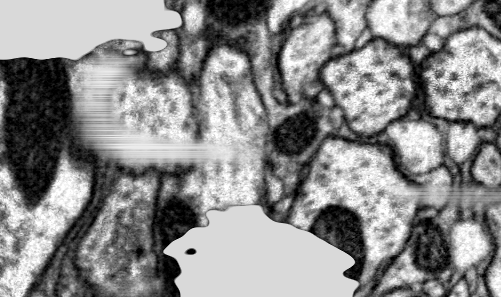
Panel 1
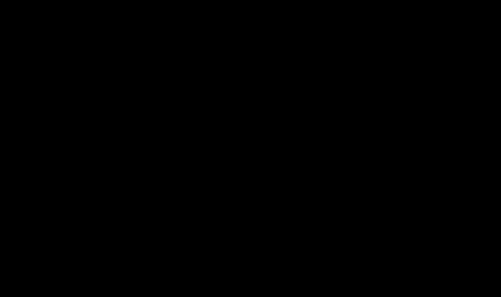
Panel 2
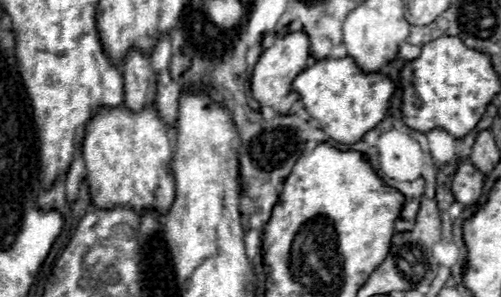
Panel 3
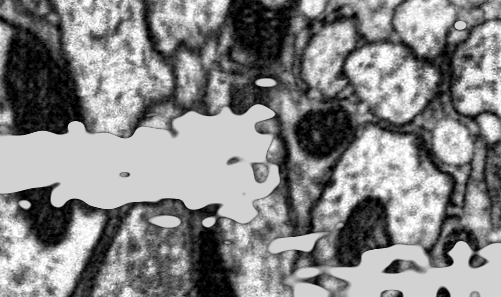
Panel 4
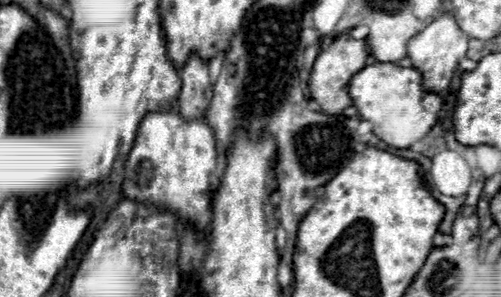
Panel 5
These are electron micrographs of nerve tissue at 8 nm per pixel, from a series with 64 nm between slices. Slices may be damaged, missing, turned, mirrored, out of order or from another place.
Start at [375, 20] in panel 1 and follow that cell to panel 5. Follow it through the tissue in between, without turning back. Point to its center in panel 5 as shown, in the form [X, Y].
[436, 51]

